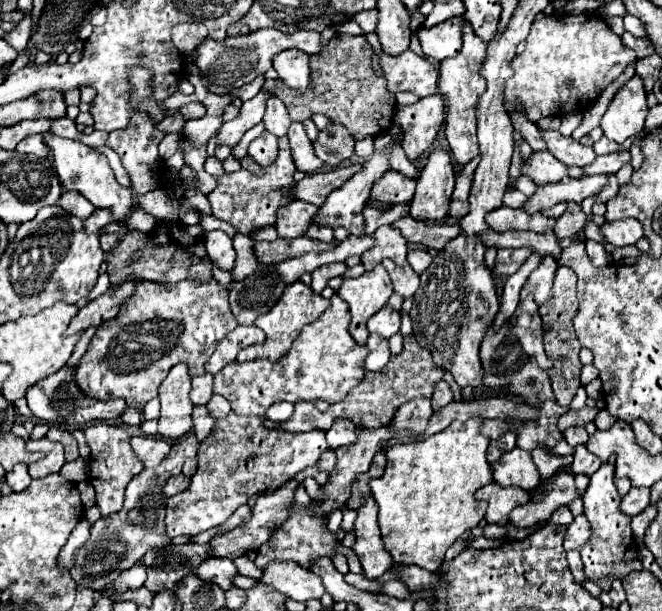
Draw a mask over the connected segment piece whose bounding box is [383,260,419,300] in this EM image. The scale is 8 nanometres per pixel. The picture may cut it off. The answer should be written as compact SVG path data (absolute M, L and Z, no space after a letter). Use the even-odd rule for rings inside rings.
M385 260L383 266L391 276L391 282L395 286L395 294L403 296L405 300L411 298L415 294L415 290L419 288L419 274L409 264L395 266L391 260Z

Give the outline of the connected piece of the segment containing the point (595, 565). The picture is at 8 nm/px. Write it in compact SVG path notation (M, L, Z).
M609 456L607 462L601 464L601 468L591 476L591 482L583 494L585 504L585 516L591 522L591 540L583 546L581 558L585 564L585 574L589 580L593 580L601 590L609 590L611 582L615 578L623 580L629 572L641 570L641 562L637 560L637 548L633 544L633 532L631 532L631 516L621 512L621 496L617 494L617 488L613 484L615 472L615 458Z

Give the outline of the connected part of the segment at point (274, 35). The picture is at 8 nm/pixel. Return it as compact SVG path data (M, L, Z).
M259 30L257 34L227 38L225 42L203 40L195 52L197 52L197 66L201 68L205 86L215 94L223 94L233 88L241 88L243 84L249 84L257 76L265 74L273 66L273 56L289 48L297 48L307 54L319 54L321 50L325 50L325 44L321 42L321 34L313 30L293 32L293 34L285 34L279 30Z

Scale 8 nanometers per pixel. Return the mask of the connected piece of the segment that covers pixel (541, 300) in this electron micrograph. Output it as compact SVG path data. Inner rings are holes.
M543 256L541 264L537 270L533 270L521 290L521 298L533 296L533 300L541 306L551 300L551 290L553 290L553 278L555 278L557 262L553 256Z

